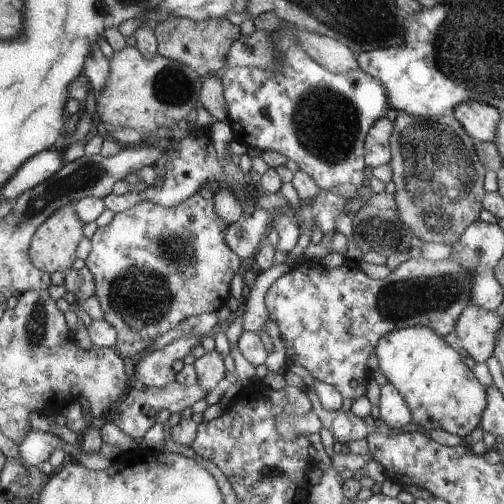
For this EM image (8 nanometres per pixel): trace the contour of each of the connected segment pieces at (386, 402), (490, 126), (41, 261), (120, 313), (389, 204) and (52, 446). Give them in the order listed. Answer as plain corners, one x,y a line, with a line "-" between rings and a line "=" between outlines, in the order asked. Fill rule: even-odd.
388,383
380,389
380,400
378,400
381,424
388,428
404,428
412,422
412,414
404,397
=
474,100
456,106
452,114
476,142
493,142
496,138
498,122
503,116
503,113
494,106
=
73,203
61,206
52,216
49,216
36,231
31,240
30,257
36,268
42,272
69,272
76,260
76,246
82,240
83,220
80,220
=
204,186
202,190
198,190
194,196
186,198
184,202
178,204
178,206
172,206
170,208
164,208
160,204
154,204
149,200
141,201
135,204
130,209
125,209
122,212
115,213
112,221
105,226
97,227
94,236
91,238
92,251
85,260
87,269
93,274
95,280
95,296
101,304
101,308
104,312
104,320
111,324
117,330
118,342
116,342
116,348
120,350
120,356
128,356
128,359
137,356
140,358
140,354
146,350
146,346
150,342
154,342
154,338
159,337
158,334
163,334
172,330
175,326
178,326
186,318
190,316
196,316
199,314
216,312
220,306
226,306
226,300
230,298
230,280
234,274
240,273
239,256
236,256
228,243
226,242
226,232
228,230
228,222
222,220
216,210
214,210
214,193
210,188
=
379,193
370,194
368,200
356,212
353,218
353,237
365,254
368,251
378,252
382,256
390,256
390,254
397,254
402,250
414,250
420,248
418,244
422,244
418,238
414,238
412,230
400,222
400,214
398,214
398,207
396,206
396,199
394,193
=
31,427
28,436
18,445
20,460
28,466
38,466
40,462
47,461
50,454
64,442
50,431
44,432

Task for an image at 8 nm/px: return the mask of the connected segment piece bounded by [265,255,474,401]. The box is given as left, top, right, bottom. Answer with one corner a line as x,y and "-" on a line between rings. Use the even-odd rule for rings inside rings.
422,255
410,257
407,262
396,267
388,278
383,279
370,278
349,258
336,268
327,268
304,260
268,286
265,307
272,322
279,326
286,348
287,365
302,366
314,379
328,386
332,385
343,398
354,401
366,394
366,384
371,378
366,360
370,354
374,354
372,348
379,346
378,340
396,329
415,326
430,328
442,338
454,332
456,320
470,306
472,282
474,276
452,258
433,261

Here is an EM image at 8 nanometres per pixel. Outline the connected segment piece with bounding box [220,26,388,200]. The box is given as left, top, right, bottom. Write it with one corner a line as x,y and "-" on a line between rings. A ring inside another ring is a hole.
282,26
272,32
272,44
280,52
280,70
270,72
266,68
227,68
220,73
223,95
228,114
228,124
233,140
245,144
249,150
264,152
274,150
294,160
299,170
309,174
320,190
332,190
346,200
360,198
363,194
366,164
364,164
364,138
372,124
388,112
387,88
370,74
364,74
360,67
346,74
332,74
318,64
310,54
304,52
292,28

